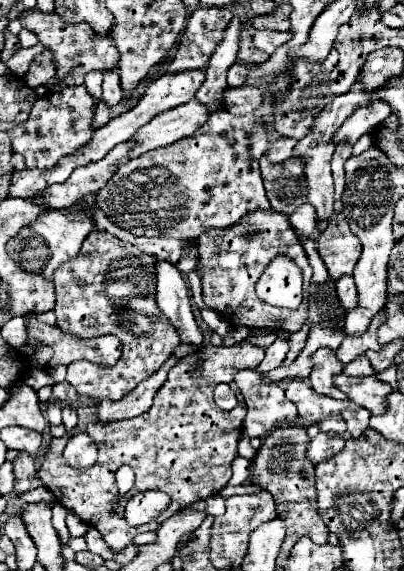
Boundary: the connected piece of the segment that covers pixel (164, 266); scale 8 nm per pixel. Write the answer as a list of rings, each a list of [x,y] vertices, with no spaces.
[[[157,259],[155,261],[157,273],[157,295],[155,301],[159,309],[169,317],[173,327],[179,331],[183,343],[191,343],[201,347],[203,333],[195,323],[191,301],[189,301],[189,287],[185,277],[177,271],[177,267],[169,261]]]

